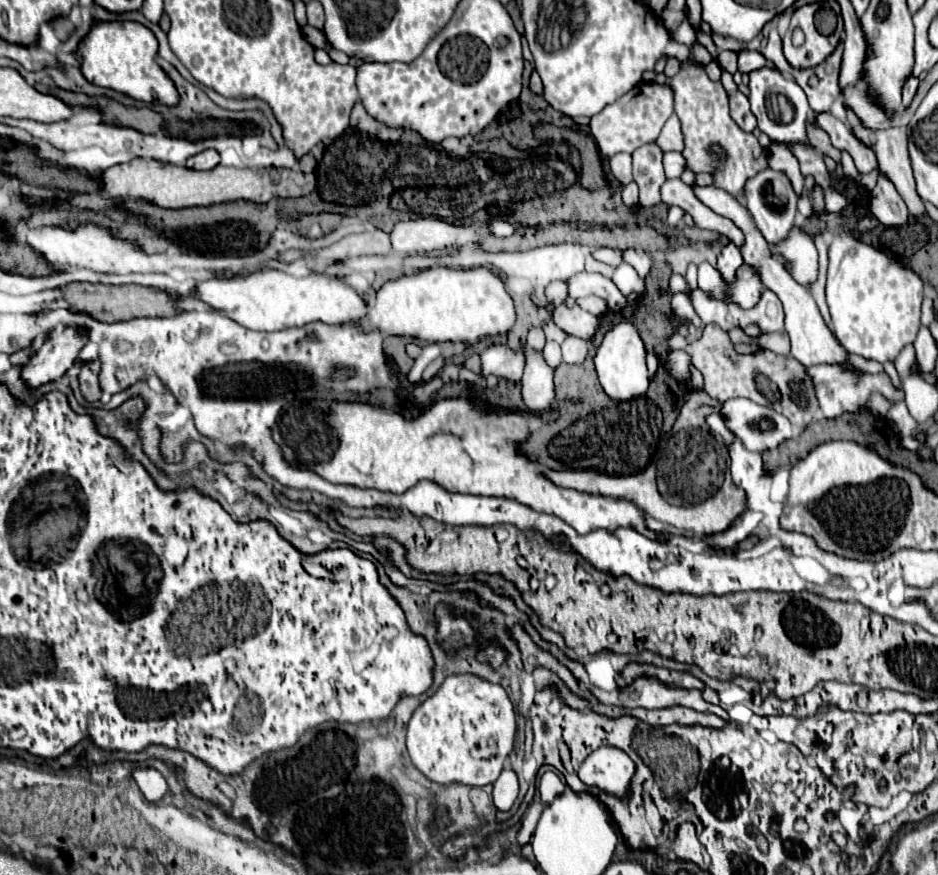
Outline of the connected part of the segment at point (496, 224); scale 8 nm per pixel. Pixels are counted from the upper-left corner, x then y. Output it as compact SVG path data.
M493 221L491 223L491 233L495 233L497 237L509 237L509 235L513 235L513 231L515 231L515 227L507 221Z

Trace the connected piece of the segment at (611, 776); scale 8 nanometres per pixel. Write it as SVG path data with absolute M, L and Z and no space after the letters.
M605 745L587 757L587 765L581 765L577 775L585 785L595 785L609 795L625 799L631 791L635 763L625 751Z

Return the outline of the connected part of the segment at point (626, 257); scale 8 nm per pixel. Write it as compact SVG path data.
M625 249L621 251L623 261L631 263L641 278L645 278L650 272L651 265L649 265L649 256L644 251L637 251L633 249Z

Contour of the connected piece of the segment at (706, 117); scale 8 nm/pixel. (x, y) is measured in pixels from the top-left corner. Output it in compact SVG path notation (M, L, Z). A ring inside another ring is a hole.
M693 61L681 63L681 69L675 77L667 81L667 85L673 91L673 105L675 113L681 121L683 131L683 157L687 161L687 169L693 173L705 171L713 175L713 185L719 189L725 189L733 197L743 201L743 187L747 179L755 177L759 171L767 169L767 149L761 149L757 137L753 133L741 131L741 127L731 119L729 115L729 103L727 93L721 85L721 81L711 81L705 73L705 67ZM711 145L721 145L727 151L727 161L719 161L717 155L711 155L707 149Z

